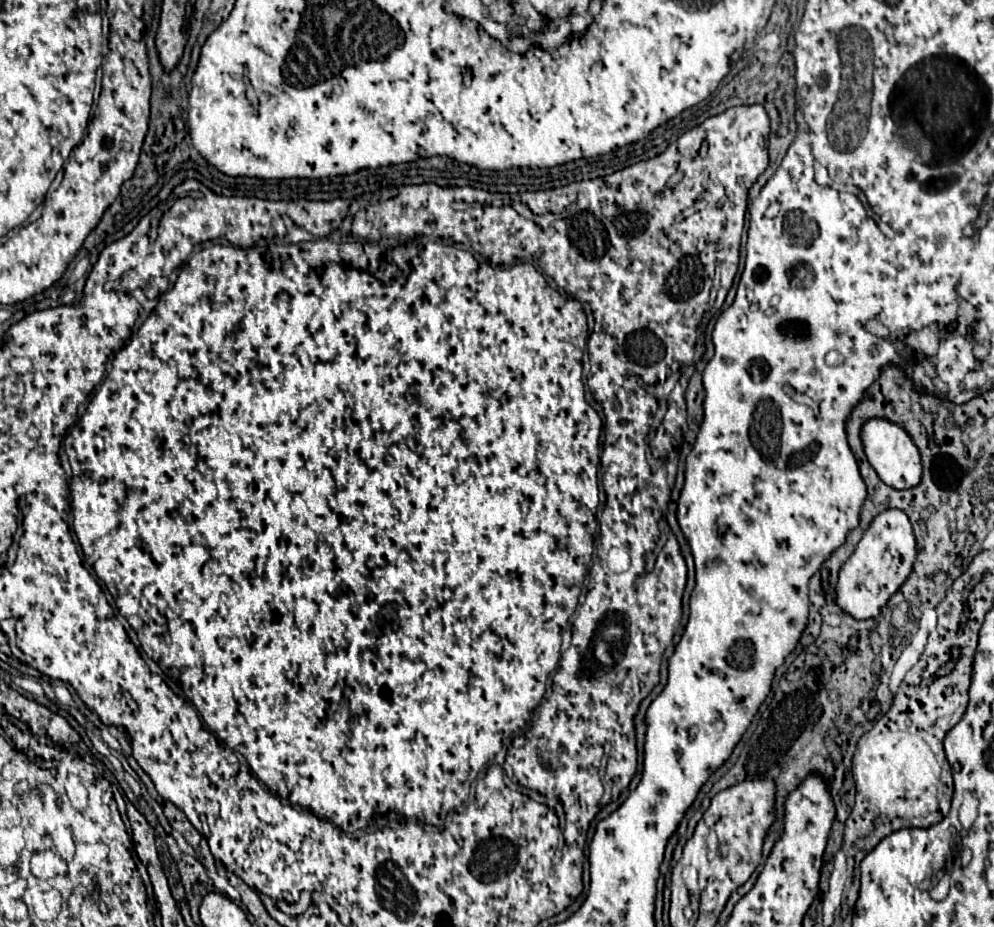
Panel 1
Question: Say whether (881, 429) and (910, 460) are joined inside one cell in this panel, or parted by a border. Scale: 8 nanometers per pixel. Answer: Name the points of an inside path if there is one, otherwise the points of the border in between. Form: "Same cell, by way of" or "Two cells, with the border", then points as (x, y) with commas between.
Same cell, by way of (896, 457)

